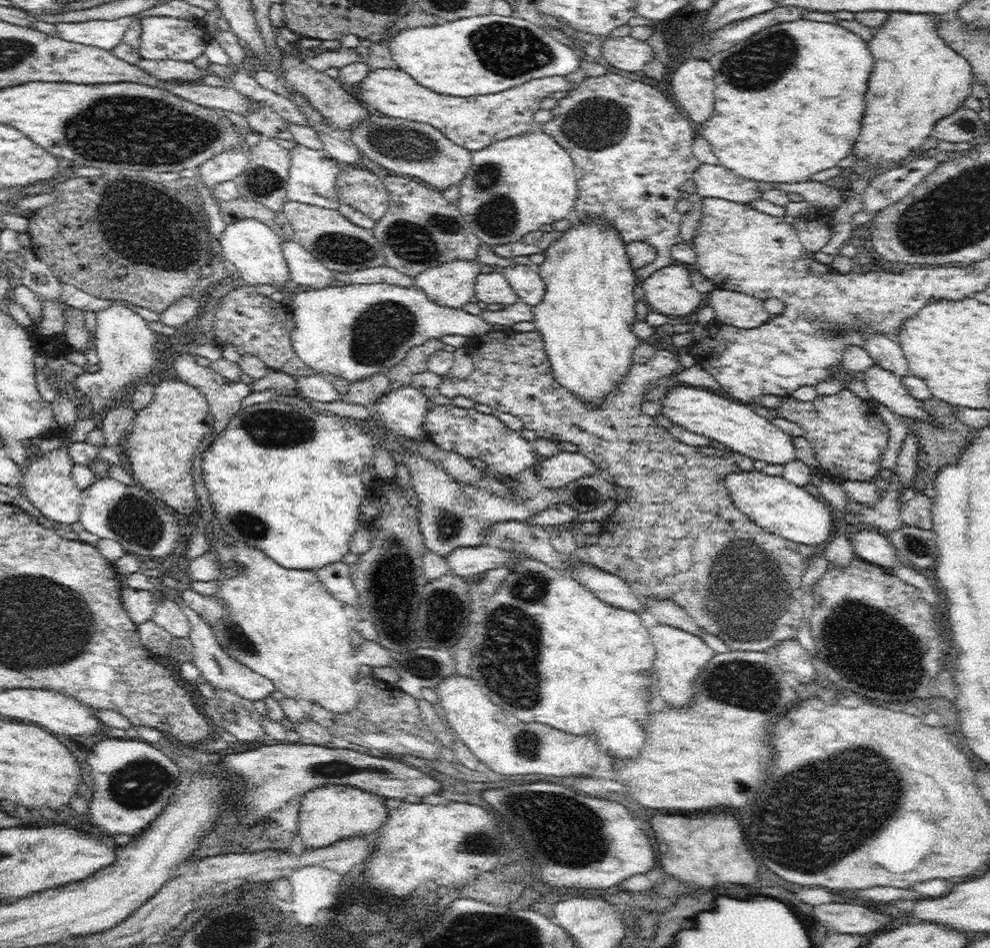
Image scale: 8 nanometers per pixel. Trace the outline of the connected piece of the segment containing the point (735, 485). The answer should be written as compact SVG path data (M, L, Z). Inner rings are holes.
M742 471L728 474L724 483L738 510L742 510L756 525L762 526L769 533L778 534L796 545L821 545L828 538L832 538L832 529L835 526L833 512L817 497L783 477L769 476L763 471Z

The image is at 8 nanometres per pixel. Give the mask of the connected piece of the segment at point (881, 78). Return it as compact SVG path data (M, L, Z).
M893 12L890 18L882 24L878 34L874 34L868 41L868 46L874 54L874 70L868 80L866 92L866 114L862 118L862 132L854 146L854 154L858 157L856 164L849 167L845 175L836 182L839 187L849 185L859 179L864 173L872 171L869 182L880 173L892 167L904 164L907 156L912 156L914 148L924 144L929 136L934 134L933 129L938 120L942 120L958 107L962 107L963 100L972 94L972 66L958 52L951 50L942 38L937 35L937 25L943 17L930 14L910 14Z

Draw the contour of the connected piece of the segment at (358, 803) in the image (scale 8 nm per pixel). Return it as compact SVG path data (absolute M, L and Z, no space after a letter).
M337 784L313 788L303 795L303 800L298 808L298 824L294 836L300 836L300 842L293 842L301 850L330 846L330 843L338 842L338 839L345 839L354 835L375 836L376 831L385 823L388 818L388 807L384 805L386 798L362 792L356 787Z

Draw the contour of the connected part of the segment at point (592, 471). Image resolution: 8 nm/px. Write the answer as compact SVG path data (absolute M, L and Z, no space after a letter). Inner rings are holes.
M560 451L539 463L541 470L537 479L541 487L546 489L566 487L570 482L582 476L596 476L597 471L601 469L596 467L581 451Z

